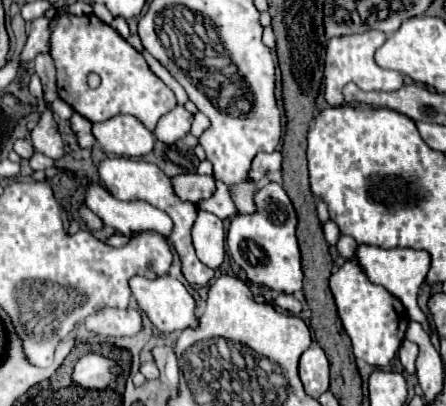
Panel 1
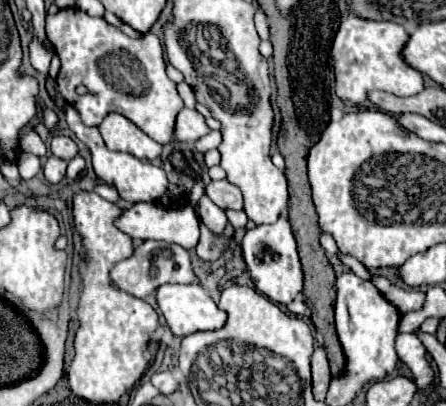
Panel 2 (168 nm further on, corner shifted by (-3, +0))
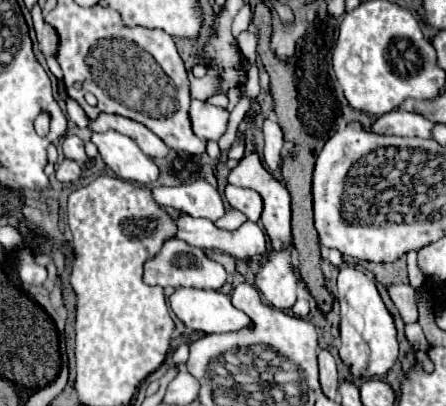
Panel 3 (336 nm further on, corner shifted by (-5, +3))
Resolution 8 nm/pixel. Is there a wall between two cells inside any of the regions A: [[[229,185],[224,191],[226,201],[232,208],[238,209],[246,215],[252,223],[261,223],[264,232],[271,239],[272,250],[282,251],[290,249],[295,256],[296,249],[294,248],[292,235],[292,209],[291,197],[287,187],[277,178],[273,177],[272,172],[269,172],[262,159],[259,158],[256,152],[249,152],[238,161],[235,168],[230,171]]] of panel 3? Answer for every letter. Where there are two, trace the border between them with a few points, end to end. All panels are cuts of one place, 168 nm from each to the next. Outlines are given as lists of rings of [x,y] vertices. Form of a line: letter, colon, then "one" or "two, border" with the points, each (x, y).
A: two, border (229, 184), (252, 188), (260, 196), (262, 199), (260, 222)

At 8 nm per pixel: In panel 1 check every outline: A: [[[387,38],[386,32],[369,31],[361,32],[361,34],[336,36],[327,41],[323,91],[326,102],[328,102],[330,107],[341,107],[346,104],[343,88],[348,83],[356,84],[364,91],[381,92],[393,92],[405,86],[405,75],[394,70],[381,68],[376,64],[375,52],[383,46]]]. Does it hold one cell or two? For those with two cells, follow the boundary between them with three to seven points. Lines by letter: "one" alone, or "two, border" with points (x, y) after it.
A: one

